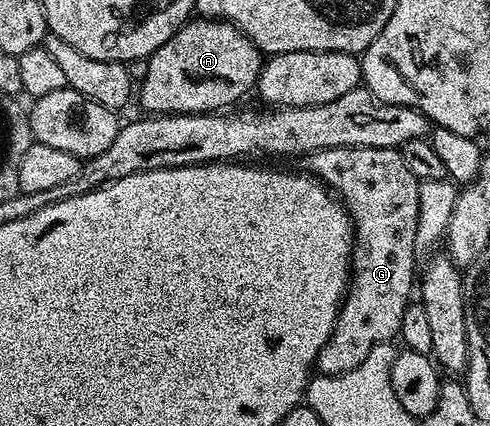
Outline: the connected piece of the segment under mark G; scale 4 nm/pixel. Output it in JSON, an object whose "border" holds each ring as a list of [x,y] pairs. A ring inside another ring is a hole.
{"border":[[[330,147],[324,151],[312,151],[309,155],[311,167],[310,174],[314,175],[320,183],[326,185],[341,200],[347,209],[348,215],[351,216],[351,226],[355,229],[355,245],[351,249],[351,278],[346,295],[343,297],[343,303],[339,307],[339,317],[335,320],[335,328],[329,337],[329,341],[325,341],[325,345],[319,350],[319,356],[315,362],[315,367],[325,375],[340,375],[341,373],[349,373],[349,369],[357,369],[357,365],[361,365],[361,361],[365,361],[365,357],[369,357],[369,349],[373,349],[382,343],[391,343],[396,338],[401,329],[401,317],[405,313],[409,300],[412,298],[411,286],[417,283],[417,267],[415,271],[415,259],[417,260],[417,252],[415,250],[415,238],[417,237],[417,209],[419,208],[419,184],[413,173],[406,168],[402,154],[394,147]]]}

